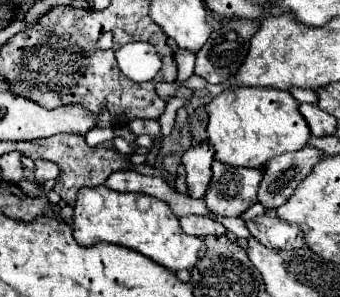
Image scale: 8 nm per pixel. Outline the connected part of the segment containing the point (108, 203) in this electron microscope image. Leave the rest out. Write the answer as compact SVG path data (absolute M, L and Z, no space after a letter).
M98 185L92 189L100 193L100 197L104 199L104 205L98 213L86 213L82 207L82 193L80 193L74 205L74 217L72 217L74 239L78 245L82 247L90 247L96 243L122 245L150 257L152 261L156 261L158 265L170 271L192 269L196 261L204 255L206 251L204 241L200 237L186 235L180 229L178 217L170 211L168 203L143 193L112 191L104 185Z

